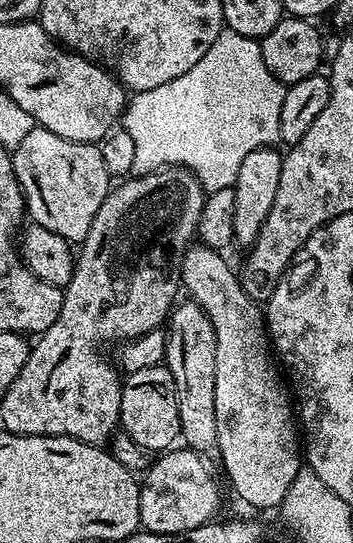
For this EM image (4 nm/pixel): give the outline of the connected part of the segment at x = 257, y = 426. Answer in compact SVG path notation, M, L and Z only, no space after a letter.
M192 245L184 251L181 260L182 290L191 294L188 295L190 302L196 303L204 311L216 334L217 455L219 459L223 458L223 467L227 470L227 479L232 489L249 506L278 508L301 469L301 435L293 414L292 396L281 382L273 358L264 312L260 304L248 295L240 276L231 272L230 265L223 258L220 252L211 247Z

